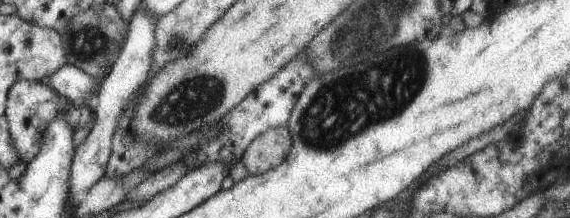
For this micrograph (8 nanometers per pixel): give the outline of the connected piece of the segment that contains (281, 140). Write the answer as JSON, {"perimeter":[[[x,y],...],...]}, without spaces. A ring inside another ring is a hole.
{"perimeter":[[[286,125],[267,129],[257,135],[242,152],[240,162],[249,175],[260,175],[277,167],[291,148],[291,137]]]}

